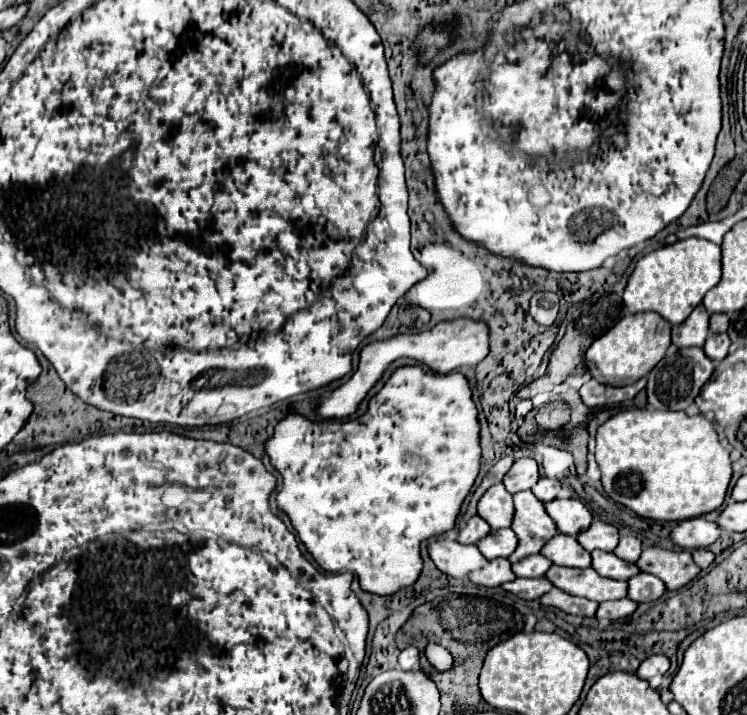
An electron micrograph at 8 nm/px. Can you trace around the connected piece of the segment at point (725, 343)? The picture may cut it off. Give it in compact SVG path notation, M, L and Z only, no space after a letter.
M710 334L704 344L704 352L710 356L714 364L720 362L728 354L728 348L730 348L728 334Z

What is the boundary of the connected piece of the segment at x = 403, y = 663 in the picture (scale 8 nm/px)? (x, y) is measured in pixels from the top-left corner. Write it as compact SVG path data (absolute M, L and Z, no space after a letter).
M414 646L404 648L398 656L398 664L400 664L402 670L406 670L406 668L416 670L418 668L418 648L414 648Z

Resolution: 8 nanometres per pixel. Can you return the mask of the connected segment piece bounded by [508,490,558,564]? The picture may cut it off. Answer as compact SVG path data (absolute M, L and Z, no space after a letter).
M530 490L514 494L514 518L512 530L516 532L518 546L508 560L518 562L530 554L538 554L540 548L558 532L552 518L548 518L544 504L536 500Z

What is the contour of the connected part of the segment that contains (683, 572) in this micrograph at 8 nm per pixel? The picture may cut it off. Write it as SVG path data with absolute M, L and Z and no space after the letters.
M658 546L644 548L636 566L642 572L660 578L666 584L666 590L686 586L700 572L688 550L662 550Z

